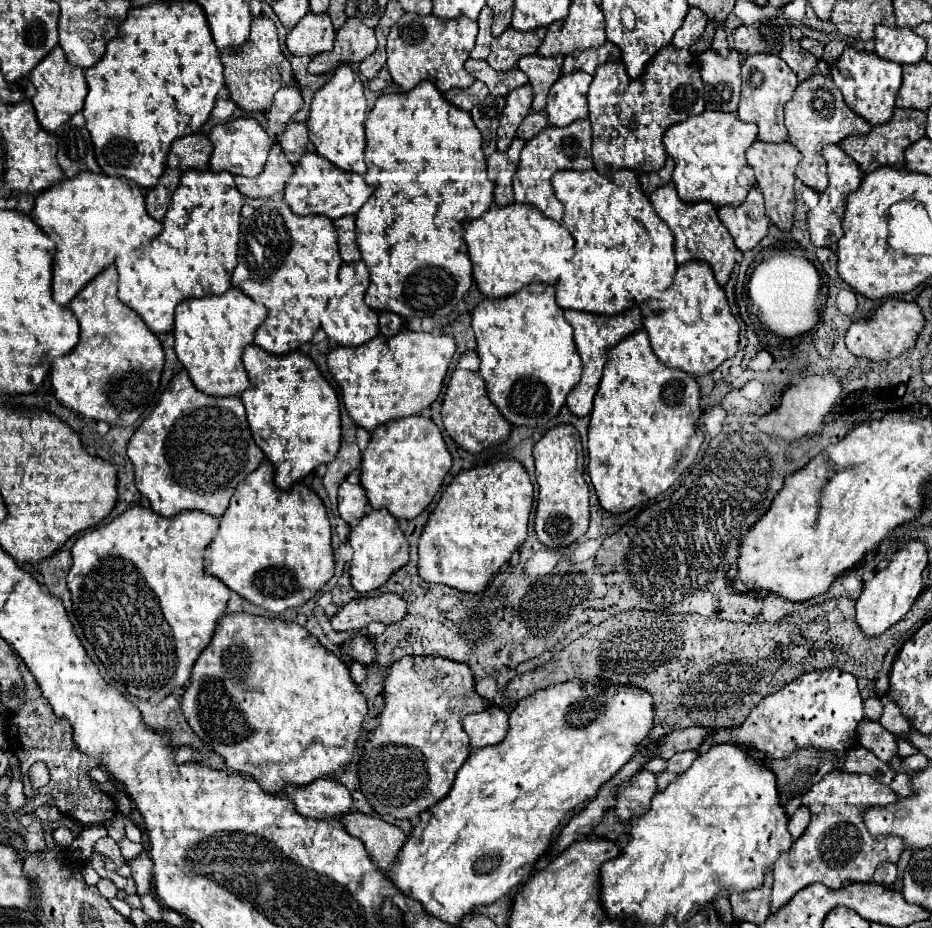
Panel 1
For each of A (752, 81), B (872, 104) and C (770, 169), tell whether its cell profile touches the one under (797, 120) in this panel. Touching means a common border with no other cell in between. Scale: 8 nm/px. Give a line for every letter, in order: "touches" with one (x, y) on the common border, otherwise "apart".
A: touches (783, 112)
B: touches (845, 101)
C: touches (800, 156)

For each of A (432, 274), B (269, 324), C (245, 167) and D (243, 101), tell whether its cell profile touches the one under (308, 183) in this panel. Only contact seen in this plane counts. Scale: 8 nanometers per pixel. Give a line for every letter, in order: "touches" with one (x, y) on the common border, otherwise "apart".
A: touches (369, 196)
B: touches (304, 215)
C: apart
D: apart

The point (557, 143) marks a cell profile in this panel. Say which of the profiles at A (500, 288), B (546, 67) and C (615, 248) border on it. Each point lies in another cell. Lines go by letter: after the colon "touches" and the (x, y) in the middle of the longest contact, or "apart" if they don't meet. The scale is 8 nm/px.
A: touches (539, 210)
B: apart
C: touches (555, 192)

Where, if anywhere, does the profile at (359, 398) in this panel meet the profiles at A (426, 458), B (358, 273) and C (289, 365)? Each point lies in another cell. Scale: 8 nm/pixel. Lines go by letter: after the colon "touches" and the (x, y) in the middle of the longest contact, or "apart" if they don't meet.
A: touches (395, 419)
B: touches (360, 343)
C: touches (338, 394)

